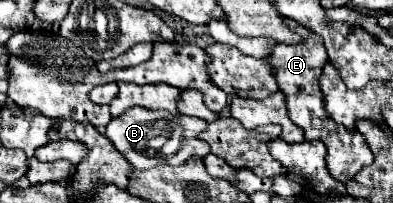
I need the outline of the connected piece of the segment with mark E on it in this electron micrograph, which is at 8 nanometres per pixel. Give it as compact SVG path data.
M286 20L286 22L290 24L290 28L300 32L300 36L304 40L300 44L276 44L274 52L270 56L270 66L274 68L278 86L286 96L290 118L294 120L294 124L298 124L304 130L306 140L322 140L326 144L326 148L328 148L326 164L328 164L332 178L336 178L338 182L348 182L350 178L354 178L354 174L358 170L368 166L374 160L374 156L372 156L364 136L360 136L356 130L342 128L342 124L334 124L334 120L330 120L330 114L324 108L324 96L320 92L318 78L320 78L324 66L328 64L328 56L326 56L322 38L316 36L314 32L310 32L308 28L296 24L294 20Z

